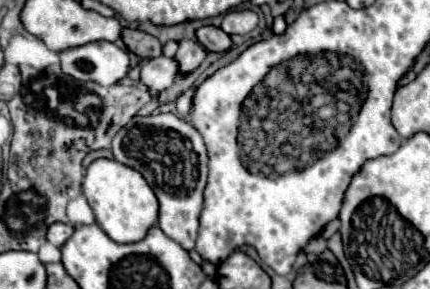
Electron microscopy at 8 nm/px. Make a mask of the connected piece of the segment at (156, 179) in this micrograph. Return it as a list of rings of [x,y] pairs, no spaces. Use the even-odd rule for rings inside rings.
[[[157,113],[147,117],[135,115],[117,131],[111,151],[115,161],[137,169],[155,191],[159,199],[157,225],[161,231],[177,241],[183,249],[191,251],[197,239],[203,189],[207,183],[207,151],[199,131],[173,113]]]

